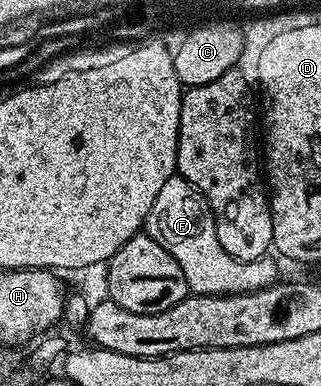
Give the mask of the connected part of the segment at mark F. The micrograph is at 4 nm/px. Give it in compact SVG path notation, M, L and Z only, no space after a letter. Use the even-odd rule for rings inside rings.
M170 176L149 211L145 233L164 246L184 272L187 289L193 295L241 294L260 290L275 283L278 272L271 255L252 262L232 258L216 236L215 218L203 195L182 176Z

